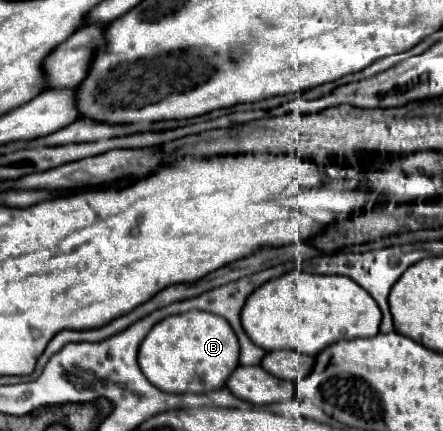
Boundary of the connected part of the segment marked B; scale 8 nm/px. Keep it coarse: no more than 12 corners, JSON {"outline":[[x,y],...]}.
{"outline":[[170,315],[138,365],[168,393],[216,391],[238,365],[224,317]]}

